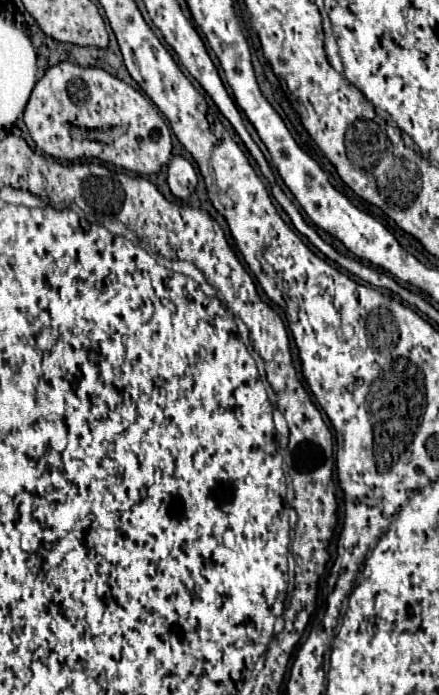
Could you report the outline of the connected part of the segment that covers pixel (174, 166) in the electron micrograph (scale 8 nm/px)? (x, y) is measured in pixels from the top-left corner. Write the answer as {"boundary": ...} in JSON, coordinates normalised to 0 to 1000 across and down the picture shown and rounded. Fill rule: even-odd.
{"boundary":[[[394,224],[380,245],[380,265],[399,285],[426,288],[449,268],[449,250],[435,233],[421,230],[417,224]]]}

